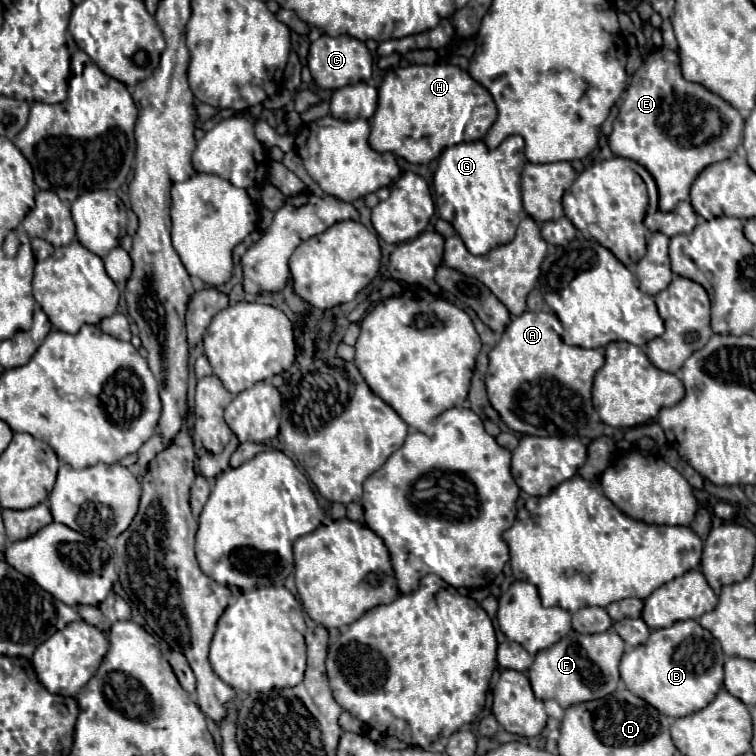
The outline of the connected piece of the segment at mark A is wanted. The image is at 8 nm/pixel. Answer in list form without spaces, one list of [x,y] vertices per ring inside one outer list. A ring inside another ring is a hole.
[[[526,310],[524,314],[512,318],[502,334],[502,340],[490,352],[490,366],[486,372],[488,398],[492,408],[500,414],[502,422],[514,432],[532,436],[576,436],[594,412],[592,380],[596,370],[604,364],[604,354],[602,350],[568,346],[559,333],[561,329],[562,324],[555,314]]]

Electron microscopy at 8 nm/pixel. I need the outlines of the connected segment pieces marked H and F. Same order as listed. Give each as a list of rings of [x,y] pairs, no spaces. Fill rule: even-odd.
[[[412,64],[386,74],[378,88],[378,110],[372,116],[370,146],[376,152],[392,152],[414,164],[436,160],[448,146],[482,140],[496,120],[496,104],[490,92],[458,66]]]
[[[614,630],[602,634],[570,632],[558,644],[536,654],[534,664],[528,670],[528,678],[536,698],[556,700],[562,708],[568,708],[578,702],[598,700],[612,694],[620,682],[618,664],[622,654],[624,640]]]

